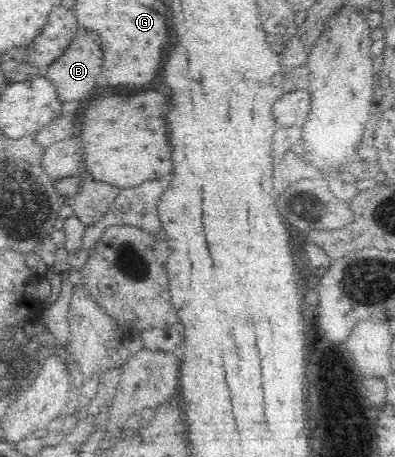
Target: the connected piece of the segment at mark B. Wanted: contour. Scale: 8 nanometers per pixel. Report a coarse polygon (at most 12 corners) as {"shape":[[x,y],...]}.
{"shape":[[79,28],[44,69],[61,101],[84,99],[102,81],[97,32]]}

